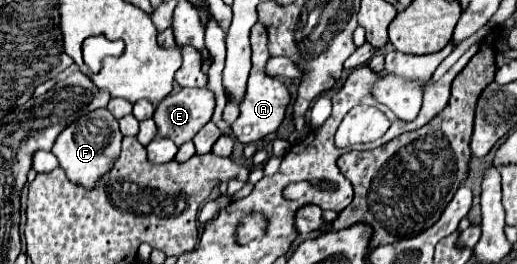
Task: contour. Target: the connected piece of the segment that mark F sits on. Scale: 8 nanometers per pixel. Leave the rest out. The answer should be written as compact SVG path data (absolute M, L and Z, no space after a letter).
M98 109L98 111L92 111L84 117L80 117L72 125L68 125L58 135L58 139L52 147L52 153L58 157L60 167L66 171L68 177L72 177L72 181L86 185L86 187L94 187L98 177L108 173L112 167L112 161L120 155L122 137L124 135L120 133L118 119L108 109Z

